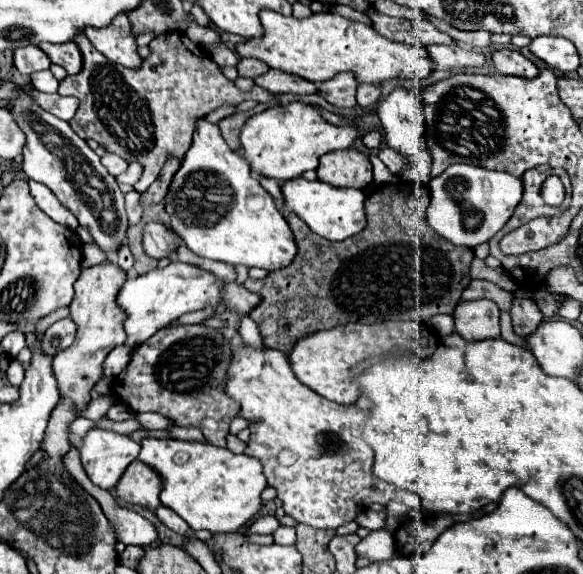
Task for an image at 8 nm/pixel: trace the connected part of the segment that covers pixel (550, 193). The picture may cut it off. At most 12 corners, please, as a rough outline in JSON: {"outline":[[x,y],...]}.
{"outline":[[556,176],[544,182],[542,198],[550,206],[560,206],[564,186]]}

